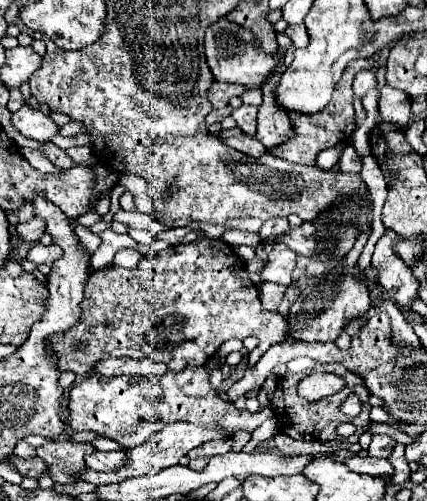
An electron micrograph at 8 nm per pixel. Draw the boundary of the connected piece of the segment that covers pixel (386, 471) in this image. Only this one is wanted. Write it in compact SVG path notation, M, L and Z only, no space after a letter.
M350 456L344 460L344 464L358 474L368 474L368 476L380 476L380 478L392 478L394 476L394 466L384 460L384 458L362 458L362 456Z

